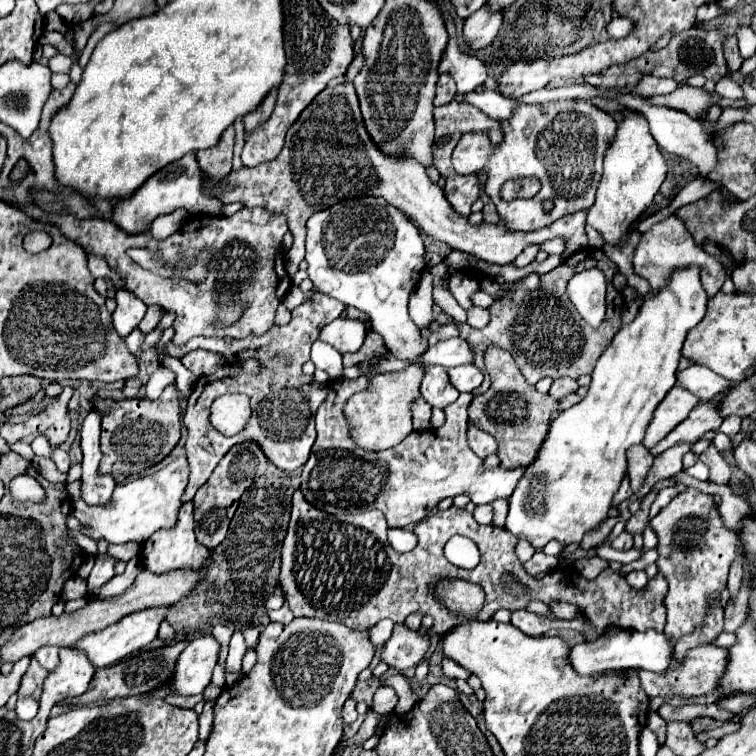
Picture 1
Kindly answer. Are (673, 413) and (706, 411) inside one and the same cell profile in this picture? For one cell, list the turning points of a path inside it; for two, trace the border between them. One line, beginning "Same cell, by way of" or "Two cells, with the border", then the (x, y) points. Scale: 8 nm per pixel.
Two cells, with the border (650, 449), (657, 447), (657, 444), (671, 430), (674, 430), (681, 422), (684, 422), (685, 418), (689, 416), (700, 402)

